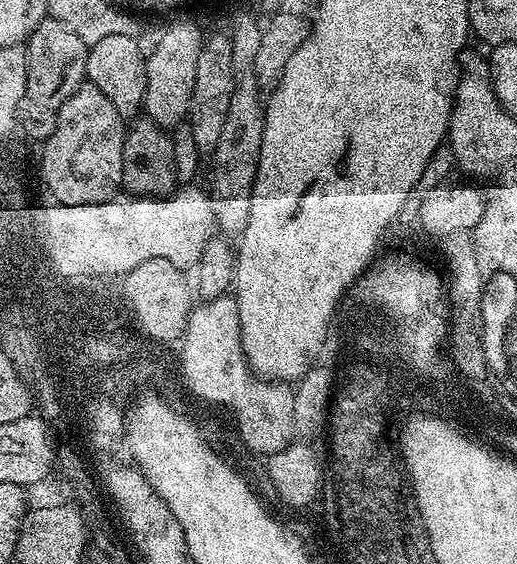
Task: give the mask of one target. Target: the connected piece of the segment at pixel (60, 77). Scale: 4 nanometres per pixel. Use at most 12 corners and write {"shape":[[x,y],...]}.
{"shape":[[42,20],[26,43],[21,131],[44,142],[86,80],[88,45]]}

